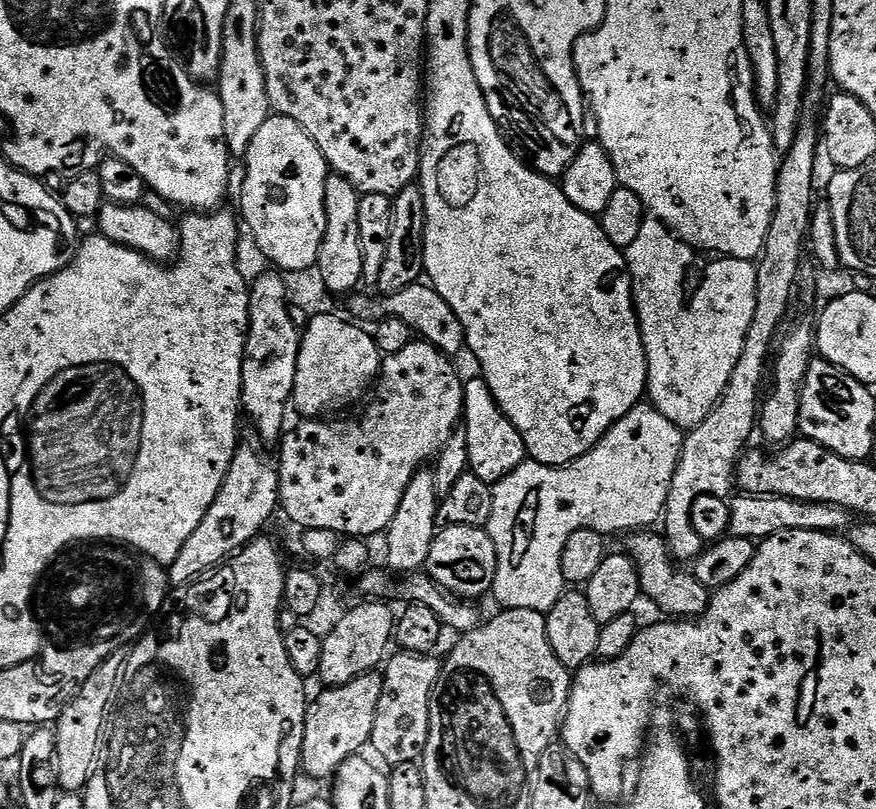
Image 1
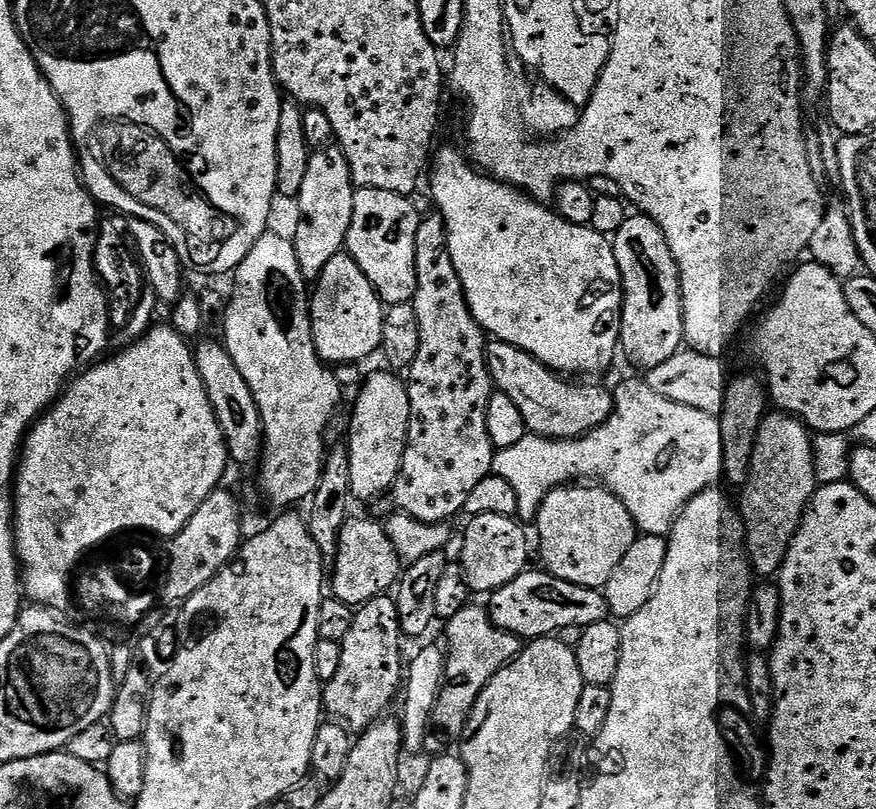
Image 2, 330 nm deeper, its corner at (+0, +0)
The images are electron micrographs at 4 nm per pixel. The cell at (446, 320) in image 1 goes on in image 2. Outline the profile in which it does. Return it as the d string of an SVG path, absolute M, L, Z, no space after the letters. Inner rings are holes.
M495 338L486 344L488 369L493 385L522 410L525 429L531 435L545 436L551 440L573 440L585 436L612 417L614 396L600 384L579 384L579 379L565 378L553 372L540 360L535 360L526 350L510 346Z

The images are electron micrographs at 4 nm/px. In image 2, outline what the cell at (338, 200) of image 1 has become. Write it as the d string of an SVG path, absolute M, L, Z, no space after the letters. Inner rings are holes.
M341 254L326 262L326 270L315 281L310 299L314 346L325 364L356 364L380 352L386 305L352 256Z

